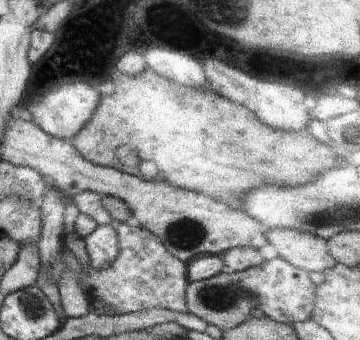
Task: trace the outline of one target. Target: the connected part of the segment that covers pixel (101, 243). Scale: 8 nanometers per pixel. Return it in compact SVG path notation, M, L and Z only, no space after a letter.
M115 223L98 226L83 242L90 257L90 267L102 271L117 259L120 245L119 226Z

